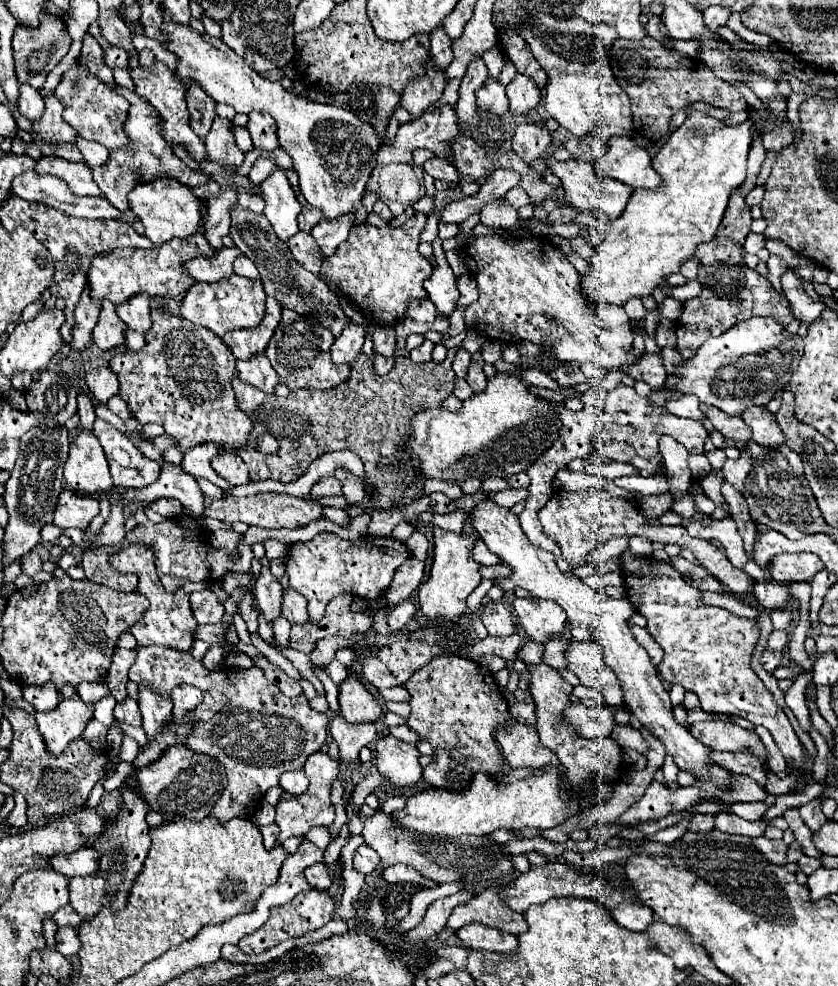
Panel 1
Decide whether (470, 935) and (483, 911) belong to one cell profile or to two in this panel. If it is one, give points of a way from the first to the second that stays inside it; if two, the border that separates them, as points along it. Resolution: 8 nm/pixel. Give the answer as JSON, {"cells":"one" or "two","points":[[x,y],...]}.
{"cells":"two","points":[[454,934],[461,927],[469,923],[482,923],[487,925],[487,927],[494,927],[517,936]]}

